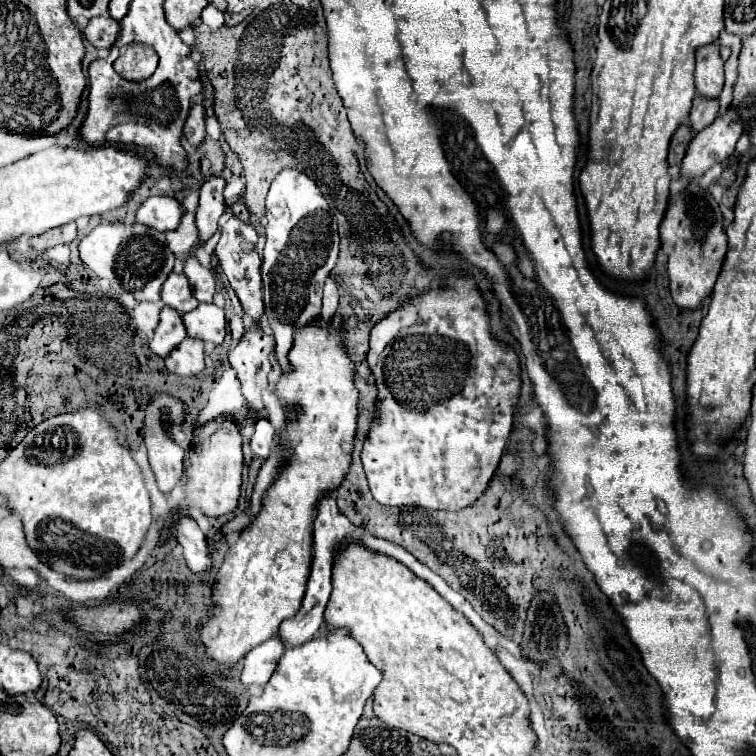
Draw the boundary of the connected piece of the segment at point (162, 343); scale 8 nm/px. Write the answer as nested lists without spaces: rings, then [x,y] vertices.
[[[164,305],[160,311],[160,323],[150,341],[150,349],[158,357],[166,357],[178,343],[186,339],[186,327],[176,309]]]

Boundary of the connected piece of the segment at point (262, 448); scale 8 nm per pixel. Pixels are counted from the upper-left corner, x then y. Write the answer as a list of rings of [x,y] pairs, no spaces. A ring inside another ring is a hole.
[[[258,419],[254,425],[254,435],[250,439],[252,453],[260,459],[268,459],[274,443],[274,435],[276,435],[276,429],[272,427],[272,423],[268,419]]]

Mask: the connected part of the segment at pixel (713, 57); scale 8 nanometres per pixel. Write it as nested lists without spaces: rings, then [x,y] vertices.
[[[710,43],[696,49],[696,89],[704,97],[718,97],[724,87],[724,61],[720,59],[718,43]]]

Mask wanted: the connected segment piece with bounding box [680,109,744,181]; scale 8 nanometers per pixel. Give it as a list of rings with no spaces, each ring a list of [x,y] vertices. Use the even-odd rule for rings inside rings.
[[[728,109],[722,117],[716,117],[712,125],[708,125],[704,131],[692,137],[690,147],[680,163],[680,175],[692,181],[704,175],[716,163],[728,159],[742,131],[744,125],[736,111]]]

